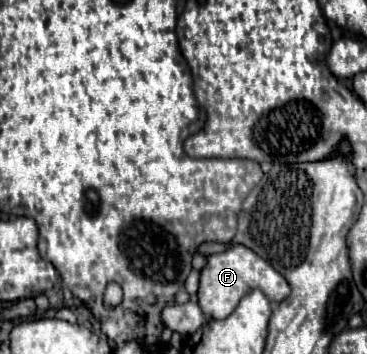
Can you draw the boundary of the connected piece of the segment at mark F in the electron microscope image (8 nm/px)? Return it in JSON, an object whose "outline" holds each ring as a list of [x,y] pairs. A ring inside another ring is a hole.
{"outline":[[[233,245],[223,253],[207,257],[207,263],[201,269],[197,291],[199,307],[211,319],[225,319],[229,313],[233,313],[239,299],[251,289],[261,289],[269,301],[281,301],[291,293],[289,283],[265,259],[261,259],[245,245]]]}

